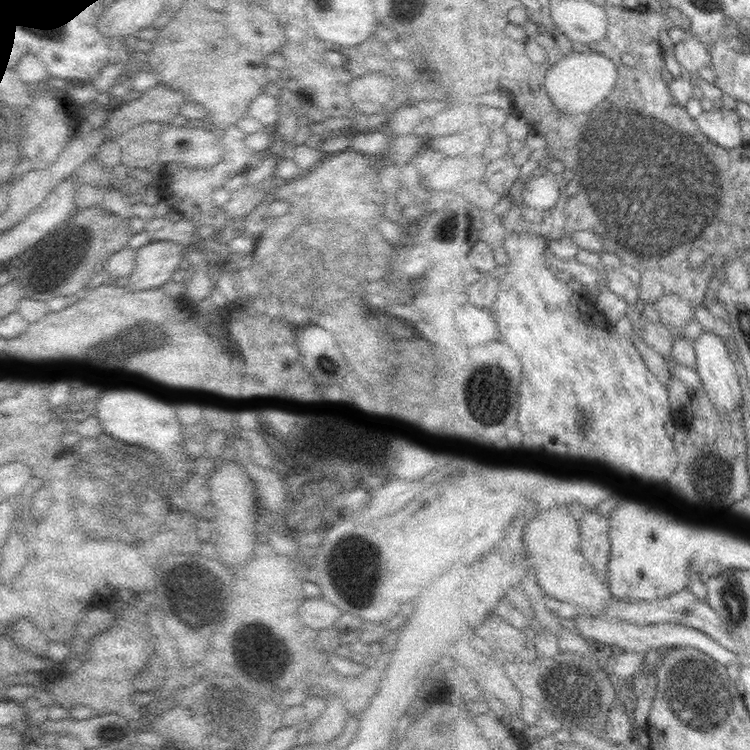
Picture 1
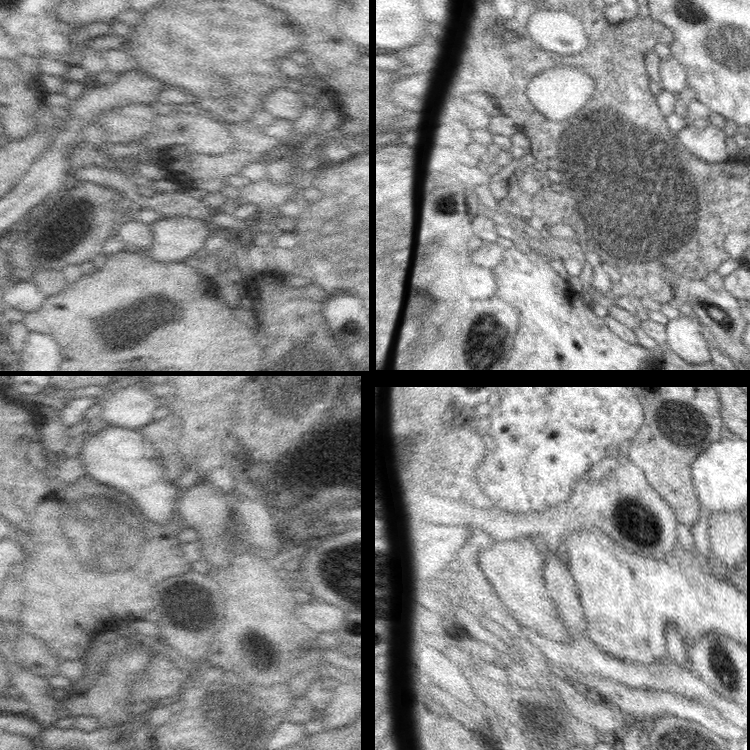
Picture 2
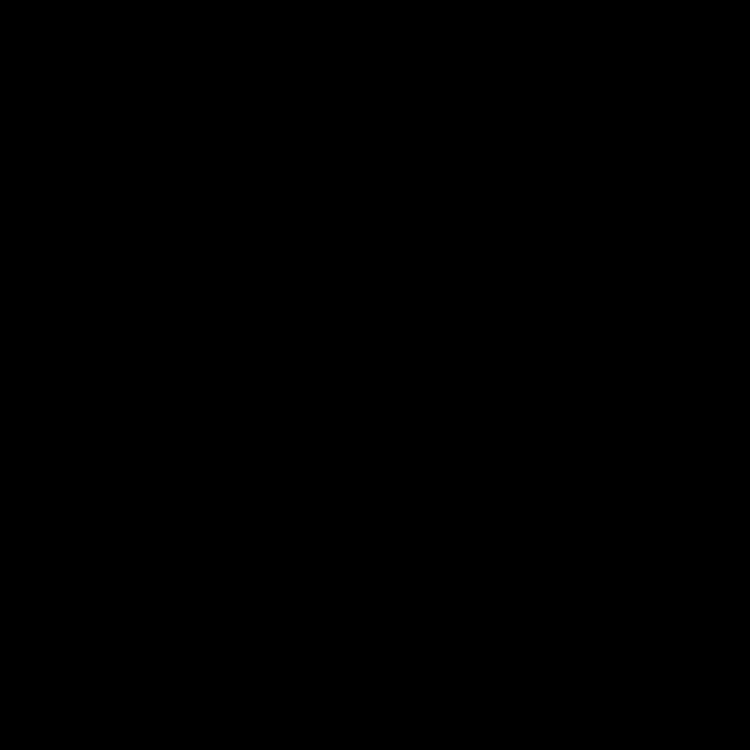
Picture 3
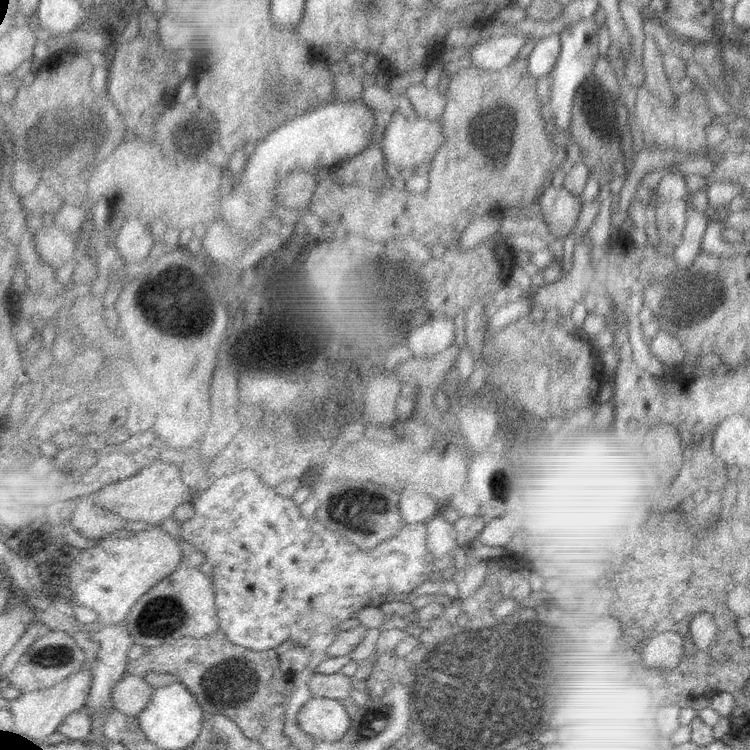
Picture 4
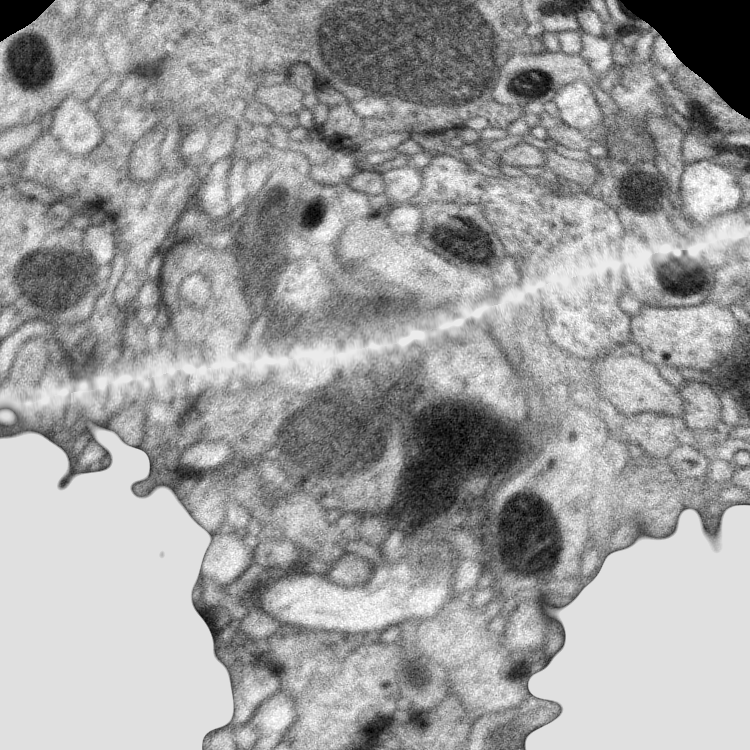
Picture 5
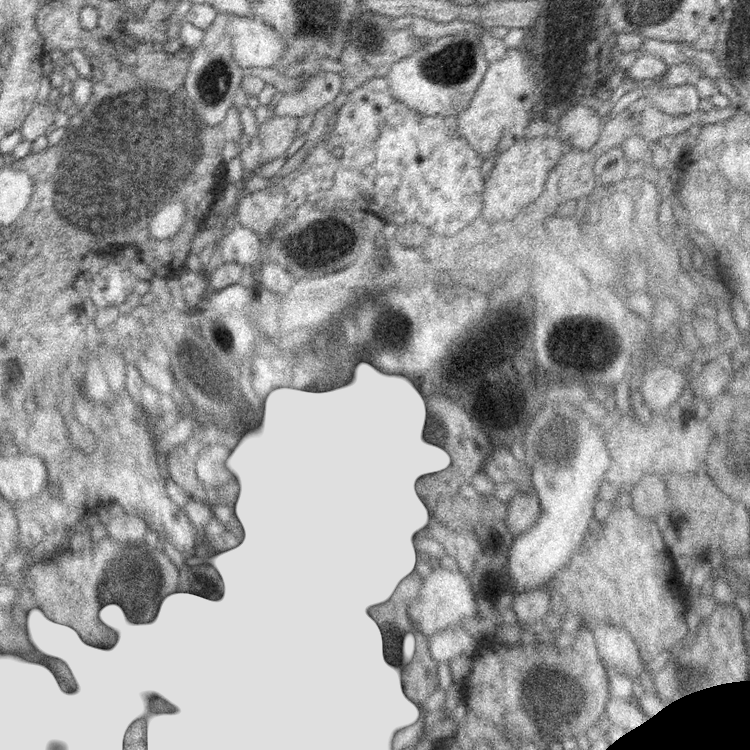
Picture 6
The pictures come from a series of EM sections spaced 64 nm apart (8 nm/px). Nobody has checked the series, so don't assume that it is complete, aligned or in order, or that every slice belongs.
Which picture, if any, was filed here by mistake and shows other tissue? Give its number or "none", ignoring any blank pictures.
none

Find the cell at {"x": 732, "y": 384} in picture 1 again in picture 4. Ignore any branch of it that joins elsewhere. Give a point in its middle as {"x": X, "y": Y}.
{"x": 326, "y": 720}

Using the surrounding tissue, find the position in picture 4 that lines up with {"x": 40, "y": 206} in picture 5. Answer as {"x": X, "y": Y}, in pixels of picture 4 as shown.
{"x": 734, "y": 353}

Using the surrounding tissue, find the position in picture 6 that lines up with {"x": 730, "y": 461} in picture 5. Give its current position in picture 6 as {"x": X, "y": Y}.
{"x": 631, "y": 130}

